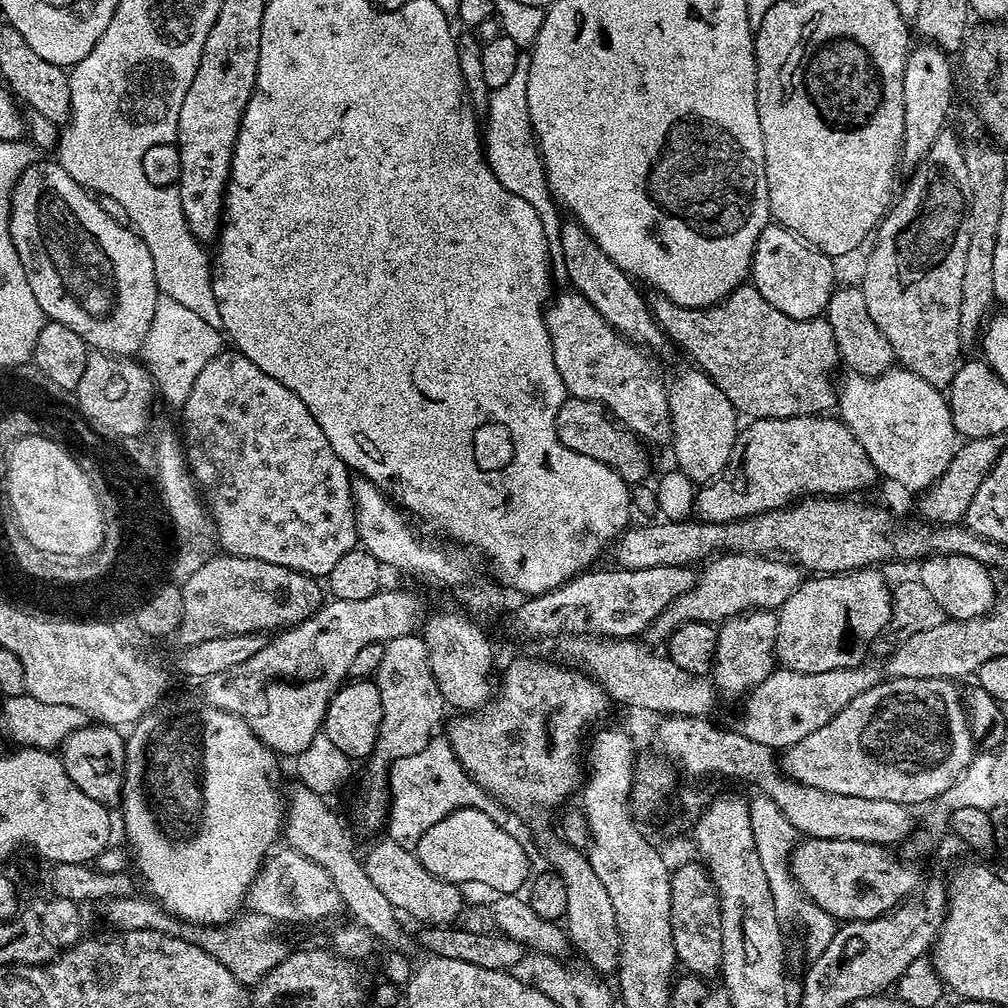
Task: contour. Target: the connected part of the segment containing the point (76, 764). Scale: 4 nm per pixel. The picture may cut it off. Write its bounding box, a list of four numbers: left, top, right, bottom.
[58,722,125,806]

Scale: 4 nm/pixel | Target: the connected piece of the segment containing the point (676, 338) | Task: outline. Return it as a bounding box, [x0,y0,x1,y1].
[648,282,841,420]

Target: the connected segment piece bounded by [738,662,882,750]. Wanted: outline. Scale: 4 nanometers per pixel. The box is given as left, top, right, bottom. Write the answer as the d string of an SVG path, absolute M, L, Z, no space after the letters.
M871 662L859 664L856 668L826 670L818 674L791 672L789 668L777 667L771 674L747 693L743 701L744 713L740 716L739 731L750 742L762 742L762 746L773 750L783 750L802 742L806 734L822 730L830 718L834 718L858 694L870 690L881 683L882 675Z

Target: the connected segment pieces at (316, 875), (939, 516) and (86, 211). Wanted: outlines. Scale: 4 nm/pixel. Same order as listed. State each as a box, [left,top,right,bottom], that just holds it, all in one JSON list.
[[245,847,343,922],[916,436,1006,525],[10,159,158,357]]

